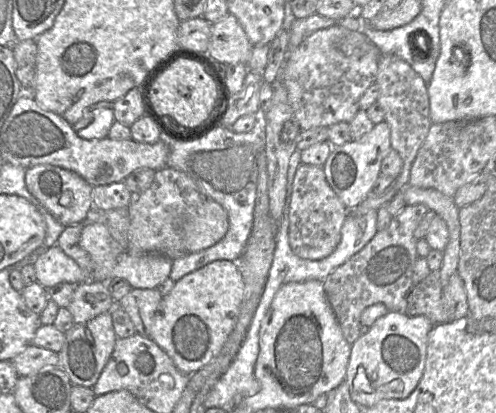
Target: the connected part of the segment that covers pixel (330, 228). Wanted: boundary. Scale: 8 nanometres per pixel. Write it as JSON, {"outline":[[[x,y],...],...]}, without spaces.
{"outline":[[[301,163],[295,173],[289,205],[288,239],[295,255],[308,260],[320,260],[329,256],[341,239],[341,228],[348,210],[328,184],[323,167]]]}

